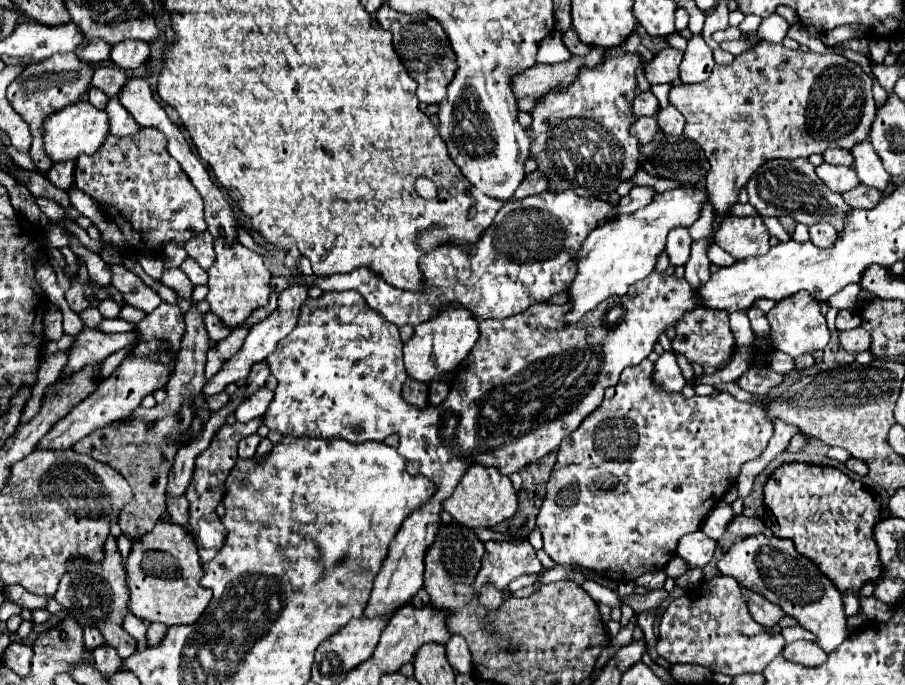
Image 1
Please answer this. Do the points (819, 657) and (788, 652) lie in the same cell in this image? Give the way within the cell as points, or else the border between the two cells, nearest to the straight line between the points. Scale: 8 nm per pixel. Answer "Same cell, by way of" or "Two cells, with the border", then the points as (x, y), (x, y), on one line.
Same cell, by way of (796, 647)

